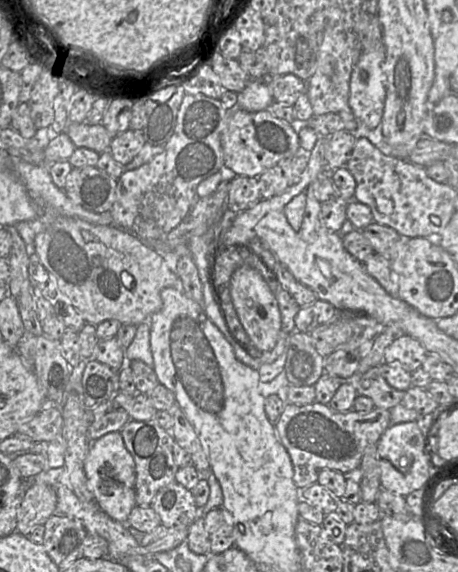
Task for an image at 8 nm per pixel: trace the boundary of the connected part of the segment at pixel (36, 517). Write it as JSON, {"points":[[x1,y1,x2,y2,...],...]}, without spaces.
{"points":[[30,483,22,492,16,531,27,536,35,526,44,525,55,514,56,505,57,494,52,486]]}

